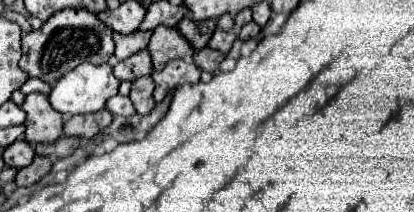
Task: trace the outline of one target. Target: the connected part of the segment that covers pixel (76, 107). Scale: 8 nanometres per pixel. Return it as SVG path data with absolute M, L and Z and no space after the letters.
M82 63L76 69L72 69L70 73L66 73L52 89L50 93L50 105L62 113L64 117L72 117L72 115L86 115L86 113L94 113L104 109L104 103L118 93L118 85L120 81L112 75L112 65L102 63L102 65L90 65L90 63Z

